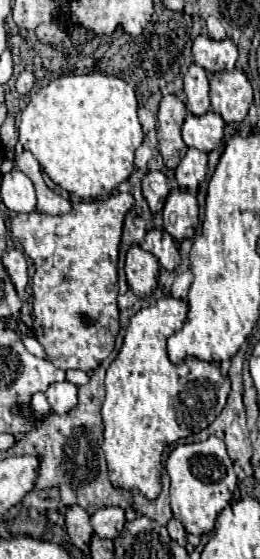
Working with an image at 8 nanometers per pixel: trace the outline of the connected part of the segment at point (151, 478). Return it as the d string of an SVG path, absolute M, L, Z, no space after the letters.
M171 293L163 295L155 305L137 311L127 327L123 347L115 361L107 369L105 377L105 401L103 401L103 425L105 425L105 441L103 451L107 457L109 479L113 485L131 489L137 487L147 499L155 499L161 493L161 455L163 449L193 433L203 431L215 417L223 411L227 403L227 395L231 389L229 377L221 373L221 365L217 361L199 361L189 357L181 363L171 363L167 357L167 337L173 335L187 317L189 303L185 299L175 299Z

